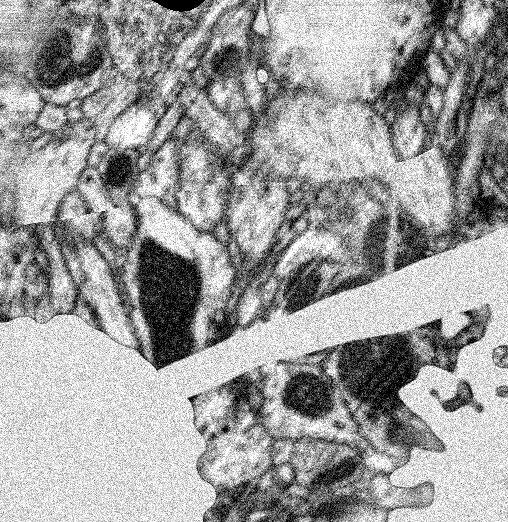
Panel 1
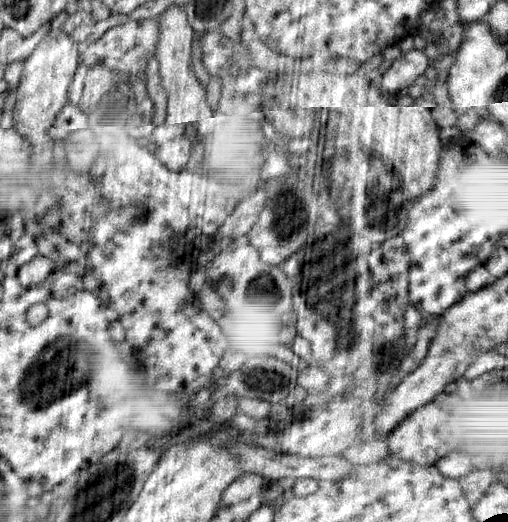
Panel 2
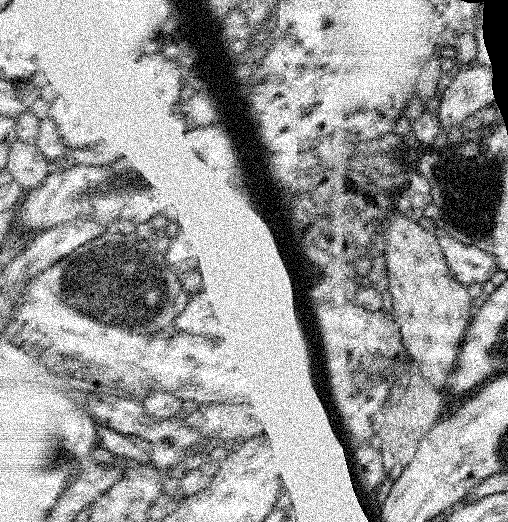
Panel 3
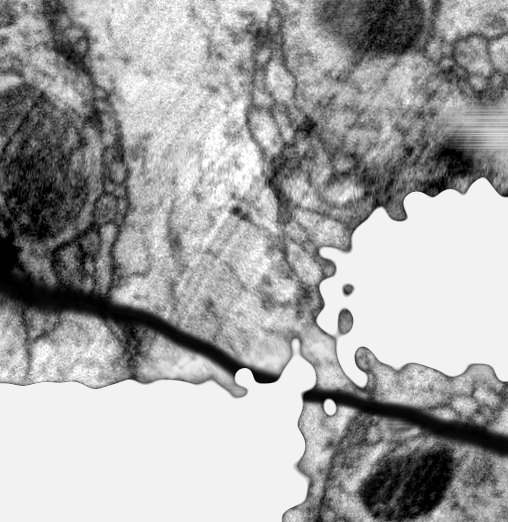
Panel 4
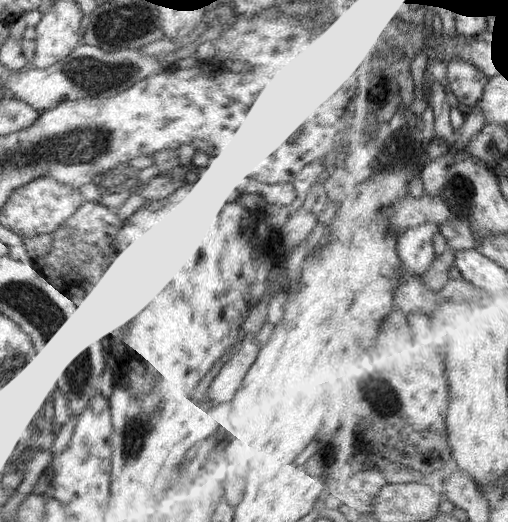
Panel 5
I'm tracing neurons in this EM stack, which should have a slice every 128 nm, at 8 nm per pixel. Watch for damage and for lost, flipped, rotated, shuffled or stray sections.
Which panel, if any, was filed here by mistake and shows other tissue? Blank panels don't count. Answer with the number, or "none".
4

